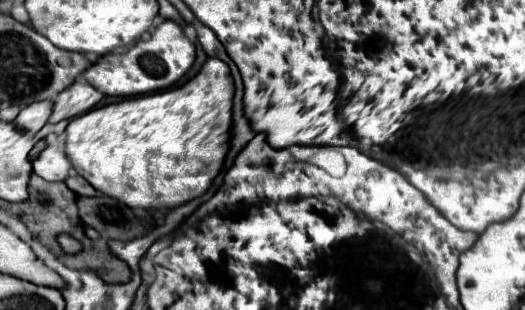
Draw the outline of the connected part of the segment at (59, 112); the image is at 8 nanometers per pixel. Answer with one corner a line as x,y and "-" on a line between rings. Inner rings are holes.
77,80
55,98
49,124
57,124
61,120
71,120
75,116
81,116
89,112
101,98
103,94
99,90
95,90
83,80

